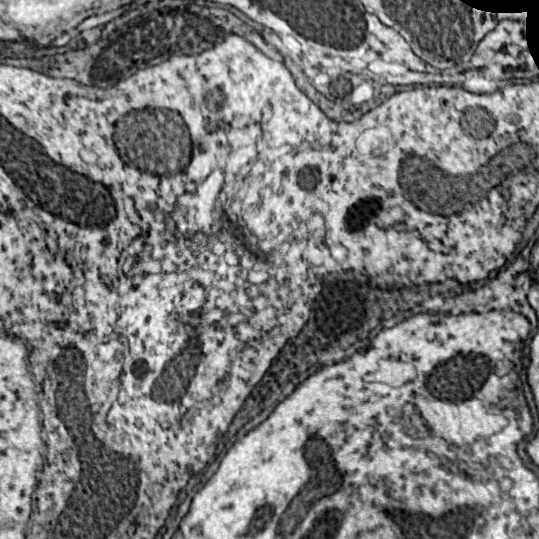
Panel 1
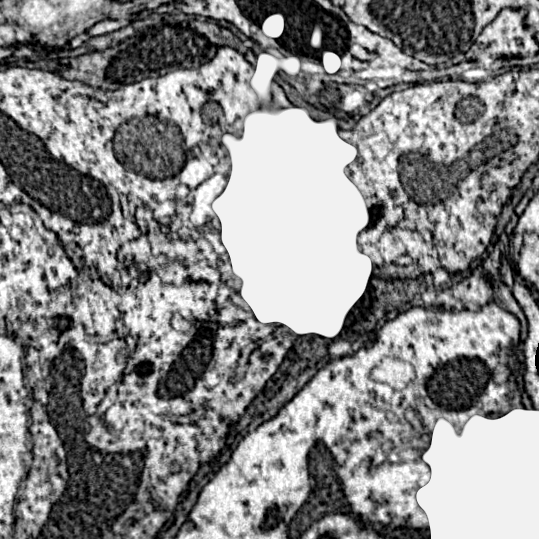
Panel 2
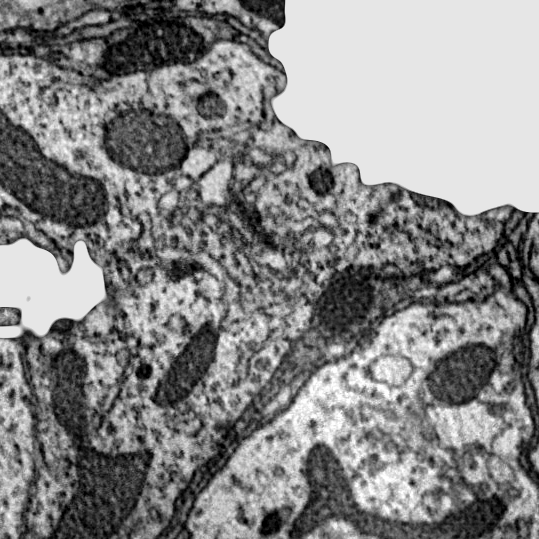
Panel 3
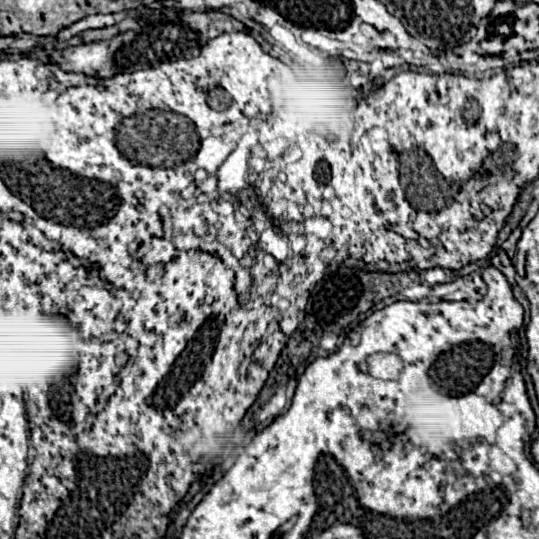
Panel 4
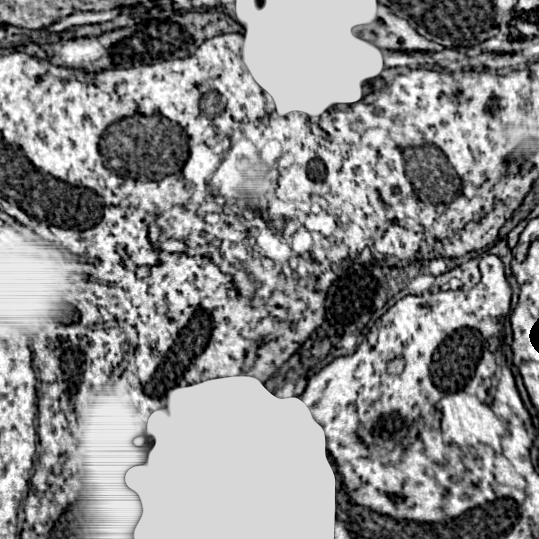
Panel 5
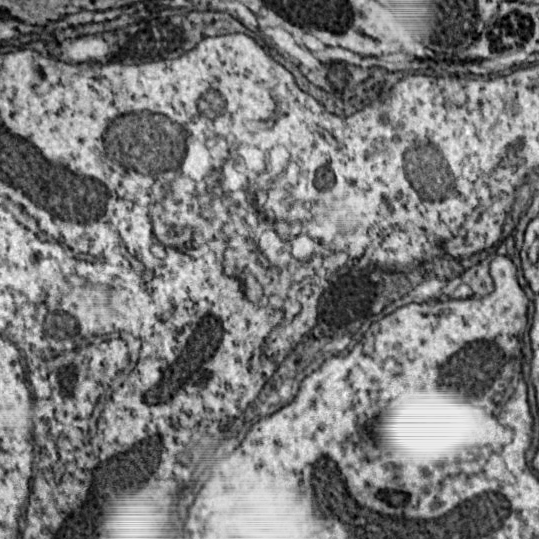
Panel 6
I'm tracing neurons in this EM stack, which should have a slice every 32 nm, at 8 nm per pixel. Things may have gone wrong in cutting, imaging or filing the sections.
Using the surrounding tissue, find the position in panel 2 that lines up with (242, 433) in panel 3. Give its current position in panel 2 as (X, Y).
(246, 425)

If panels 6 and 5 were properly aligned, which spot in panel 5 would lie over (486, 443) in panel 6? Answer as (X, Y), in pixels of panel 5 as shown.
(489, 441)

